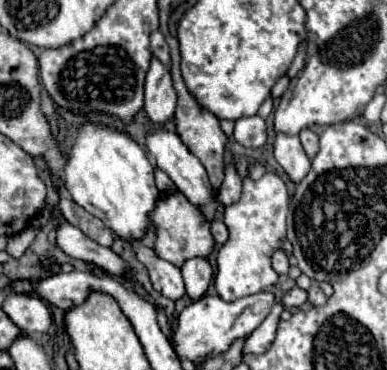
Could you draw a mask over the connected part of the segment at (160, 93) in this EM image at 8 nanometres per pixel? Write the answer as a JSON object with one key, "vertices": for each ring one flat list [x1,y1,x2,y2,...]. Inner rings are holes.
{"vertices":[[153,57,145,79,145,113,151,123,163,125,175,117,175,107,177,93,173,89,171,73]]}

